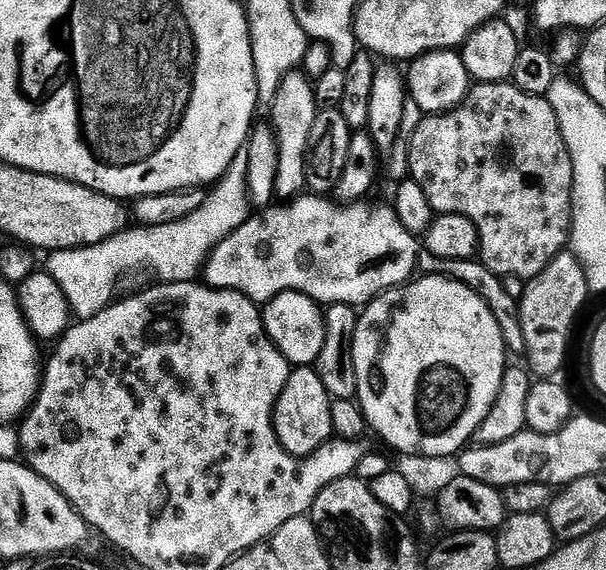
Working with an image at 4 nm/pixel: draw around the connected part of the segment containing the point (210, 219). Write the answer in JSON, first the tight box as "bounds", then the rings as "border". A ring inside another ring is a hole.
{"bounds":[44,153,252,320],"border":[[[243,153],[234,158],[230,168],[209,190],[200,209],[196,209],[194,213],[188,213],[188,217],[155,227],[134,225],[131,231],[123,229],[113,235],[111,239],[104,240],[103,243],[93,243],[90,247],[73,247],[63,251],[49,252],[45,256],[44,269],[52,277],[52,281],[56,281],[56,285],[60,285],[60,289],[64,289],[64,297],[68,297],[70,310],[79,320],[91,319],[96,317],[96,313],[104,310],[115,298],[114,289],[118,279],[128,274],[129,271],[138,271],[141,267],[147,267],[148,270],[154,271],[155,280],[164,283],[189,283],[197,280],[200,272],[206,266],[206,260],[216,249],[216,245],[220,245],[220,241],[224,241],[229,235],[236,233],[236,229],[240,229],[240,225],[244,225],[252,214],[250,198],[247,195],[247,177],[248,157]]]}

